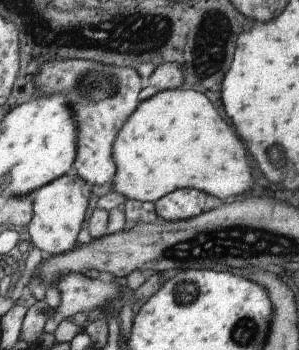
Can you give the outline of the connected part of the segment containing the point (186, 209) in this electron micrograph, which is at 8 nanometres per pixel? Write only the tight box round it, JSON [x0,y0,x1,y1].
[156,189,208,221]

